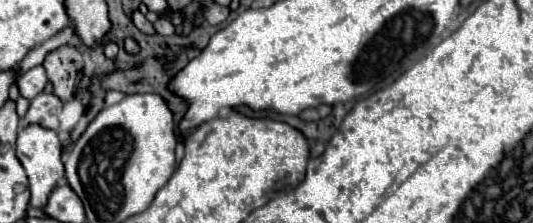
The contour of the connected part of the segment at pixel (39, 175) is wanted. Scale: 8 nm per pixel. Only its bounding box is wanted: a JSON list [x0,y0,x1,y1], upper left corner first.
[16,123,64,207]

